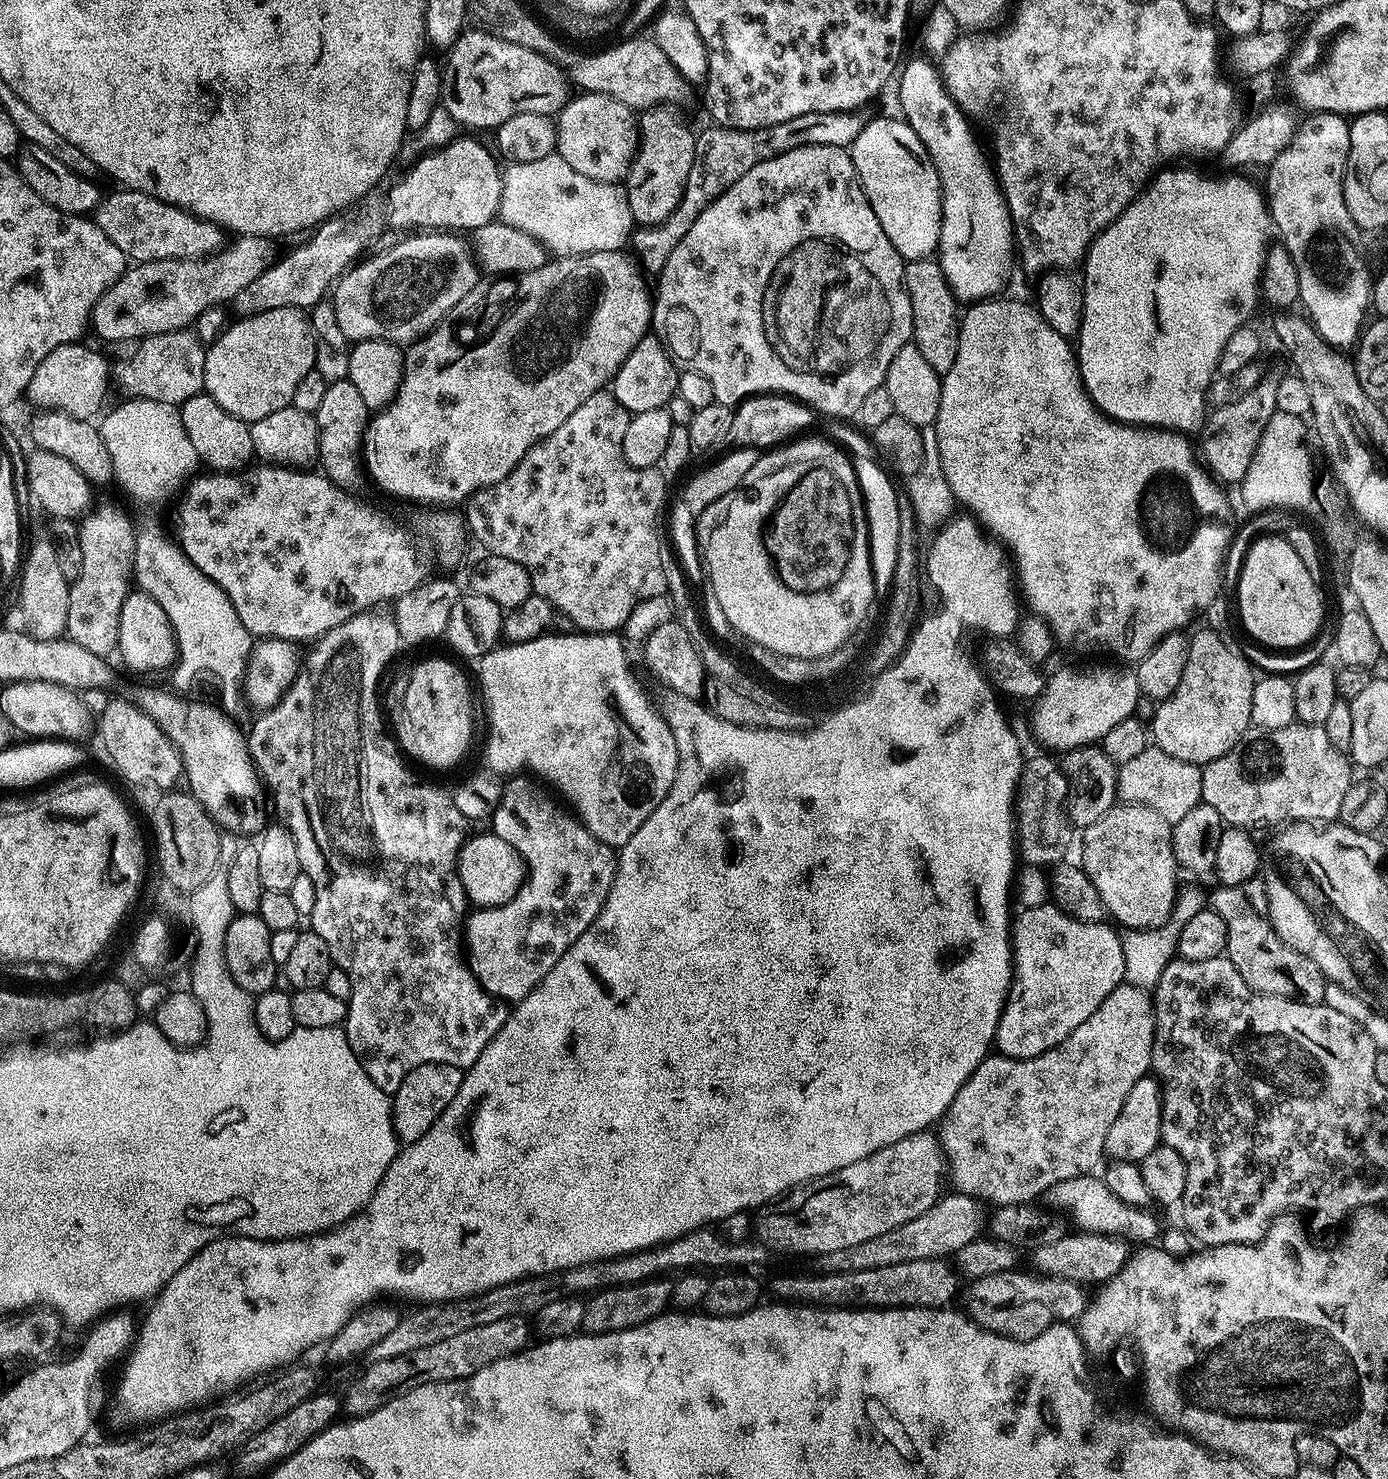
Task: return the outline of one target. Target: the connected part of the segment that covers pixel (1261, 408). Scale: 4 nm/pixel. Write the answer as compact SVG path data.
M1272 378L1267 380L1257 384L1248 392L1237 395L1236 399L1226 406L1215 409L1199 429L1199 459L1202 461L1203 467L1217 481L1233 480L1233 482L1239 482L1244 479L1246 470L1254 458L1254 450L1258 450L1262 430L1266 430L1266 422L1270 422L1272 415L1277 412L1276 380Z

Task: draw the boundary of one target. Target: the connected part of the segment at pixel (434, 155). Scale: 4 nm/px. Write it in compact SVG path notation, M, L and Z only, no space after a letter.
M453 139L444 147L429 151L388 192L388 224L408 230L475 230L497 219L503 179L492 184L492 196L483 200L488 188L480 184L488 172L499 177L501 165L492 164L488 152L476 140Z

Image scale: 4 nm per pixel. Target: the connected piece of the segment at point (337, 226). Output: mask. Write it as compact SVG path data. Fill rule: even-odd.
M347 216L325 220L307 237L309 240L305 244L298 245L281 260L279 257L269 264L261 276L254 278L254 282L250 282L246 290L236 295L234 307L240 311L239 315L253 316L259 312L279 308L310 310L325 299L336 281L361 259L360 251L367 246L368 235L372 232L372 224L366 217Z

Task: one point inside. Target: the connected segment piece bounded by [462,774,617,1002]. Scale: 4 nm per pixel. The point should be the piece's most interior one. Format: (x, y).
(511, 947)

